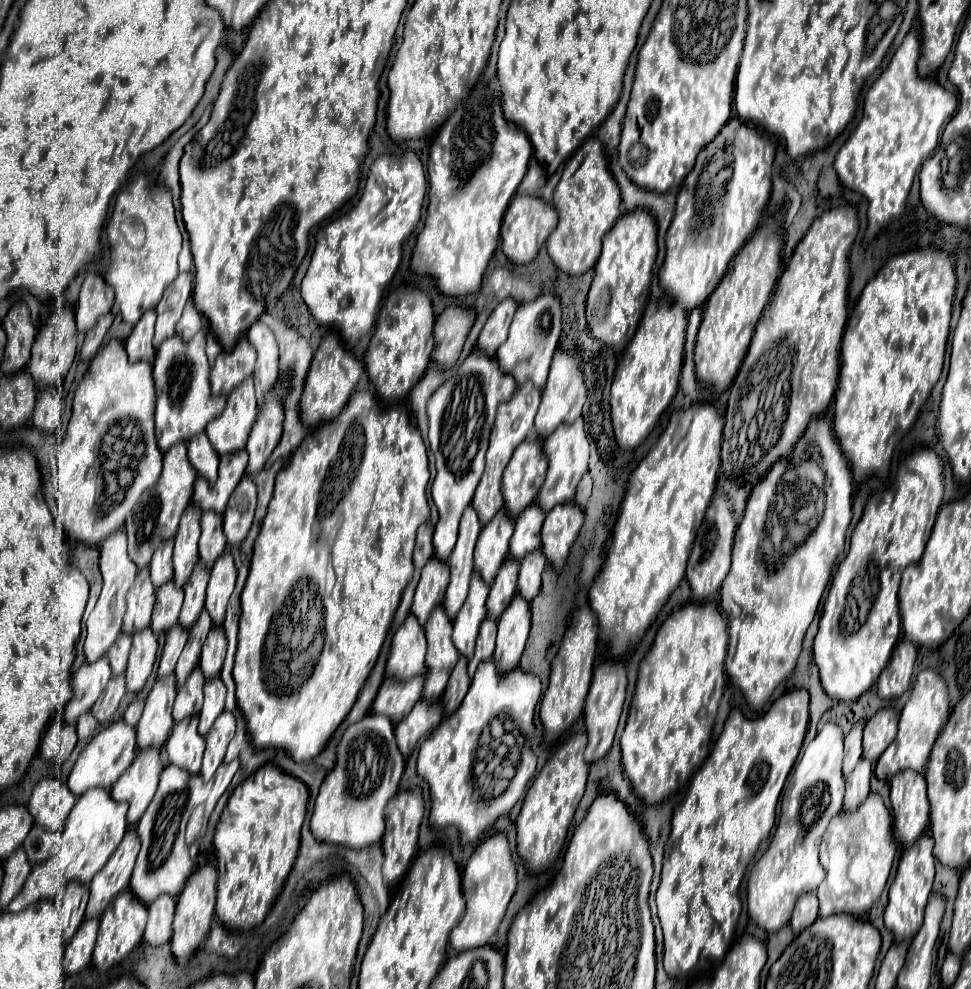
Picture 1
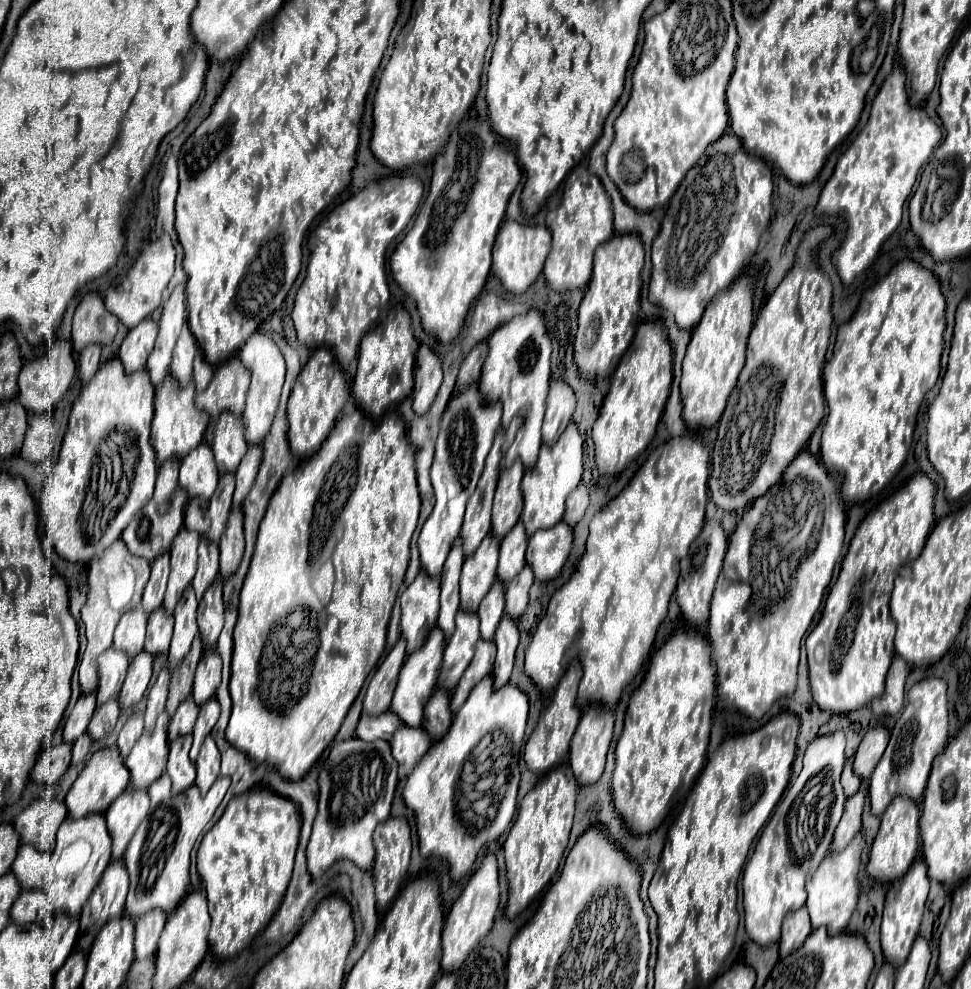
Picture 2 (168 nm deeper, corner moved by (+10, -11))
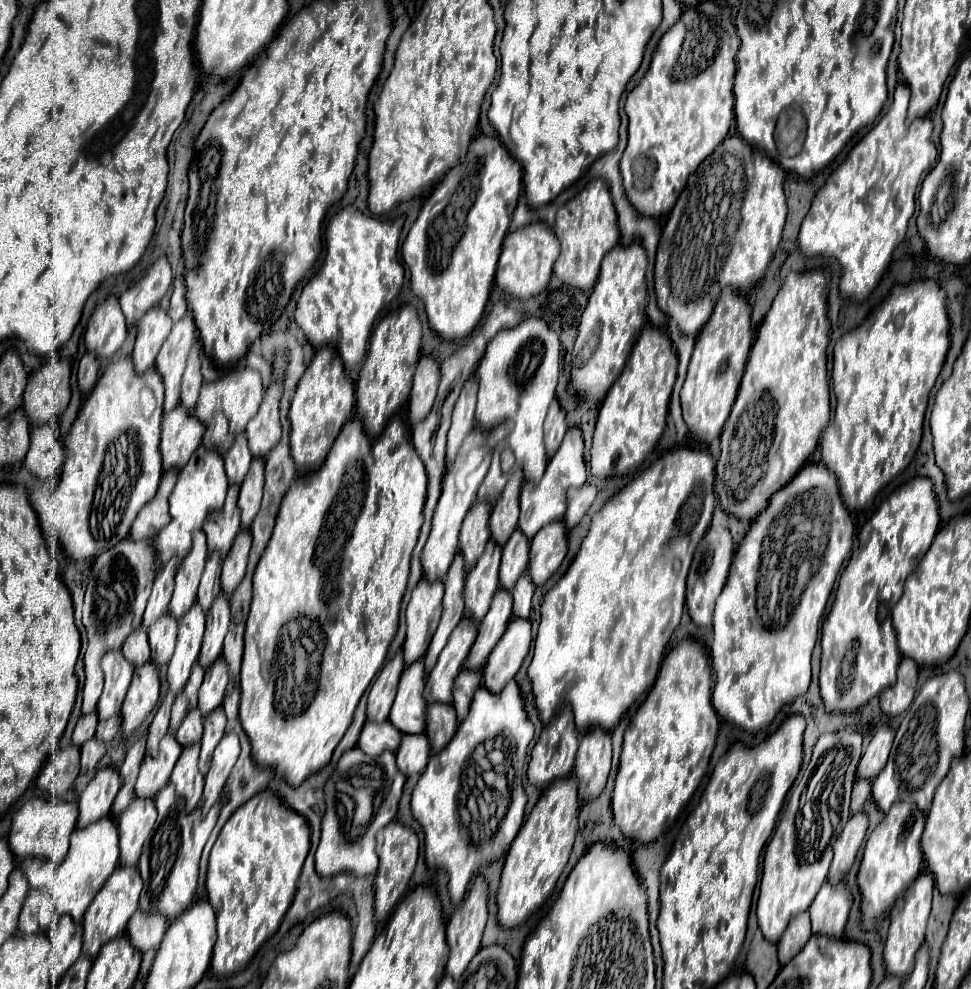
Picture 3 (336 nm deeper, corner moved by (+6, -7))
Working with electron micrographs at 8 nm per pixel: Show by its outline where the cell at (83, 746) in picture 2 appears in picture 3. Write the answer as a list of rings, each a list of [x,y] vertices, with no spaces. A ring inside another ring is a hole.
[[[88,739],[82,747],[82,761],[80,761],[80,775],[92,771],[98,763],[98,759],[104,755],[106,751],[106,743],[104,741],[98,741],[98,739]]]

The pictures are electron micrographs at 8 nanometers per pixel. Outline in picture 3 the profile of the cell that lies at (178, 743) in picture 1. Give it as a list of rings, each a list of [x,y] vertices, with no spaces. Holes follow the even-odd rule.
[[[198,743],[184,747],[170,775],[170,783],[176,785],[176,791],[186,801],[188,811],[196,807],[196,803],[202,797],[202,787],[204,787],[204,775],[198,771],[198,753],[200,753]]]

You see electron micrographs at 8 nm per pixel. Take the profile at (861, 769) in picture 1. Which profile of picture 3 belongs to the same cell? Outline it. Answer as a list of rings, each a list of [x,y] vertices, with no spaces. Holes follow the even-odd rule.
[[[854,813],[848,819],[846,827],[842,829],[842,833],[838,835],[834,843],[834,859],[832,859],[832,867],[828,873],[830,883],[836,883],[850,871],[856,859],[856,853],[864,841],[866,829],[868,829],[868,817],[864,813]]]

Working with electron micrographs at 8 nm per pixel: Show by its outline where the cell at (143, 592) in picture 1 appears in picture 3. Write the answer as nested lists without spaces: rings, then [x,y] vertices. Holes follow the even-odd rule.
[[[144,627],[134,629],[126,643],[122,645],[122,655],[134,663],[134,667],[140,667],[142,663],[150,661],[150,647],[148,647],[148,631]]]

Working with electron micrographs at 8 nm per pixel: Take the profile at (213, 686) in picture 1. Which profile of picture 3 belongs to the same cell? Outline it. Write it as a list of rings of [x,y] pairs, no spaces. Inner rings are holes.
[[[218,707],[210,715],[206,715],[204,733],[202,733],[202,741],[200,741],[202,751],[200,751],[200,763],[198,763],[198,769],[202,775],[206,775],[206,771],[210,767],[210,755],[212,755],[214,747],[218,745],[218,741],[222,739],[224,727],[226,727],[226,715],[224,715],[222,707]]]

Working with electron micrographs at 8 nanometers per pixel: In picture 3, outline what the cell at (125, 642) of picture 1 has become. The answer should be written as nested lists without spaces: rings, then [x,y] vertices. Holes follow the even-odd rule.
[[[110,651],[102,659],[102,671],[104,671],[104,691],[98,701],[98,717],[108,719],[114,715],[114,711],[120,711],[124,695],[128,691],[134,665],[124,659],[120,651]]]

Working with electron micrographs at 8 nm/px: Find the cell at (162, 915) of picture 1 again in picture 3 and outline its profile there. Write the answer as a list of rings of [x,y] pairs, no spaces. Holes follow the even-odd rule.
[[[136,911],[128,923],[128,937],[140,951],[158,949],[168,929],[168,919],[162,913]]]

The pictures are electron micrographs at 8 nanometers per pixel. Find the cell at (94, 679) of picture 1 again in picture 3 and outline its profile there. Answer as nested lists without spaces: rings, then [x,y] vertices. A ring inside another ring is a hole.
[[[96,711],[88,713],[88,715],[82,715],[74,727],[74,735],[72,735],[72,743],[76,747],[80,747],[86,739],[94,737],[94,731],[96,731],[96,723],[98,723],[98,715]]]

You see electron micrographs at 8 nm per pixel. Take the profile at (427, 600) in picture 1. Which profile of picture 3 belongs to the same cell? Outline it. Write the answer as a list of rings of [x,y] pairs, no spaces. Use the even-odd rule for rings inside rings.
[[[424,577],[412,589],[406,607],[406,627],[408,627],[404,641],[406,665],[424,657],[440,621],[442,595],[444,595],[442,581],[428,581]]]

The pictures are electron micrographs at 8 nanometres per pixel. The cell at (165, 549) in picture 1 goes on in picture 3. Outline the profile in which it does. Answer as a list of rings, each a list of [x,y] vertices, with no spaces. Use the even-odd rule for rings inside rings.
[[[170,559],[162,571],[156,575],[154,579],[154,587],[152,587],[152,593],[150,593],[150,599],[148,599],[148,605],[146,605],[146,611],[144,611],[144,621],[142,625],[148,629],[158,617],[162,617],[166,611],[168,611],[168,603],[170,603],[170,597],[172,597],[172,591],[174,591],[174,575],[176,575],[176,569],[178,569],[178,559]]]

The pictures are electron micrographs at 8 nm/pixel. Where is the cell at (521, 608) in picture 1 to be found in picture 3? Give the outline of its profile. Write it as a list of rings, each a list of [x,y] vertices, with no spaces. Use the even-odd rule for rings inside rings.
[[[514,617],[508,623],[506,633],[494,647],[494,653],[490,653],[486,661],[484,685],[490,691],[502,691],[502,687],[514,679],[524,657],[528,655],[530,641],[532,641],[530,621]]]

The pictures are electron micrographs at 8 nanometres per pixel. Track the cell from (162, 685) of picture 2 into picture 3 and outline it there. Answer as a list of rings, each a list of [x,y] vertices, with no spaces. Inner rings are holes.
[[[166,693],[166,697],[162,699],[150,727],[148,727],[148,747],[146,751],[154,753],[156,747],[158,747],[158,739],[162,739],[162,735],[166,733],[166,727],[168,727],[168,721],[170,721],[170,707],[172,707],[172,701],[174,701],[174,693]]]

